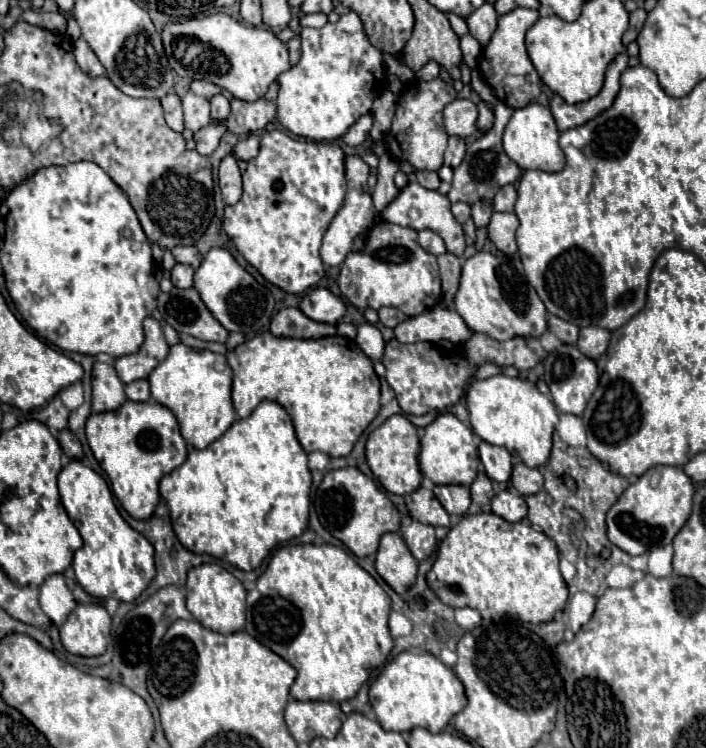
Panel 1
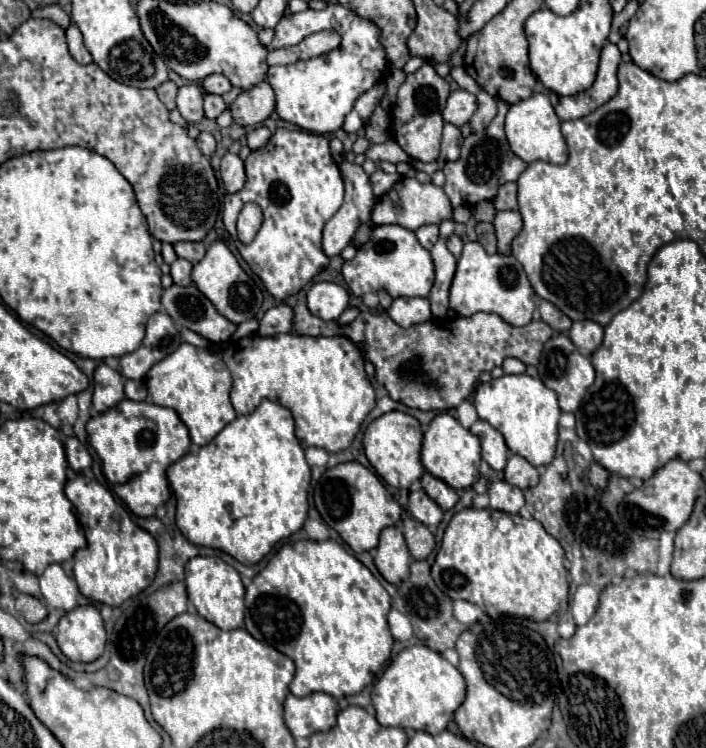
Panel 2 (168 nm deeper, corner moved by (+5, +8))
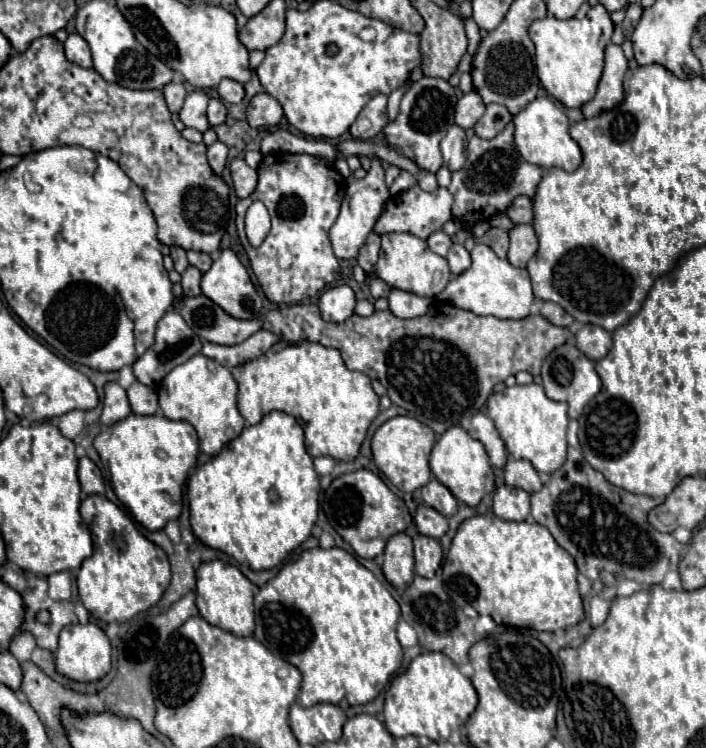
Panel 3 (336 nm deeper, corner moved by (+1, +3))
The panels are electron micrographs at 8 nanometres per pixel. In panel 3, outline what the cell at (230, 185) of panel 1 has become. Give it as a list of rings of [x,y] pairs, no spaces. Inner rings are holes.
[[[236,157],[230,163],[230,173],[232,173],[232,183],[234,183],[236,195],[240,199],[242,197],[250,197],[252,191],[256,189],[256,185],[258,185],[258,173],[256,173],[256,169],[248,167],[242,157]]]

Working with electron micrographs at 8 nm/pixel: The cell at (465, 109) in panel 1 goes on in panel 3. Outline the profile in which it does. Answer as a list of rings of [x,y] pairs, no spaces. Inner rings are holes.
[[[476,91],[462,95],[462,99],[458,101],[456,107],[456,125],[468,129],[474,127],[474,123],[484,115],[484,101],[480,99],[480,95],[476,95]]]

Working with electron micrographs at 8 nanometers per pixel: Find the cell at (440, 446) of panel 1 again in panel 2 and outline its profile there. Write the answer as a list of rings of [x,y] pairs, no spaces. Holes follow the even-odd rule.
[[[444,412],[434,416],[428,430],[424,432],[422,440],[422,466],[432,476],[448,482],[454,490],[470,488],[478,480],[478,466],[480,466],[480,438],[476,438],[470,430],[466,430],[452,414]]]

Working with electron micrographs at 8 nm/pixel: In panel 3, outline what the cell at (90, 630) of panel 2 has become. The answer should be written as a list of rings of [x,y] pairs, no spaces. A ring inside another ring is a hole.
[[[88,623],[88,625],[68,625],[62,629],[60,633],[60,643],[58,649],[54,653],[56,657],[56,671],[72,681],[82,681],[82,683],[92,683],[92,681],[100,681],[112,665],[112,647],[110,641],[106,637],[106,633],[96,625],[96,623]]]

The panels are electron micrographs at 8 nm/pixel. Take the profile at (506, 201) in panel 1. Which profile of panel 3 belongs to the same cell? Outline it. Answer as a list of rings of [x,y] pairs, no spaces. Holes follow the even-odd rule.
[[[516,197],[512,205],[508,207],[506,215],[516,223],[532,223],[534,221],[534,211],[532,211],[532,199],[528,197]]]

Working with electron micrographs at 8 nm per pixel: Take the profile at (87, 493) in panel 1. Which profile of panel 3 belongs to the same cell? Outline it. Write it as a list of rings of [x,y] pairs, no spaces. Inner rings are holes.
[[[80,459],[78,477],[86,497],[80,505],[80,515],[88,525],[94,539],[94,555],[82,563],[82,569],[76,577],[78,595],[84,607],[92,617],[104,623],[124,623],[136,617],[138,613],[154,607],[166,587],[170,585],[170,563],[162,549],[148,541],[132,523],[132,519],[118,509],[104,495],[104,481],[100,469],[88,459]]]

